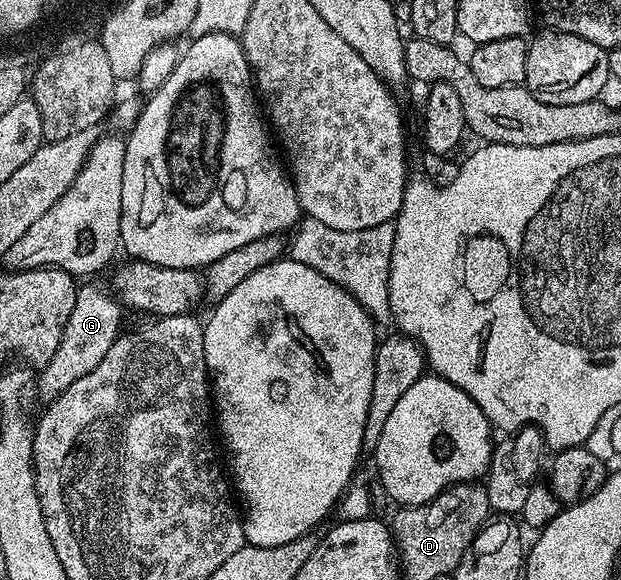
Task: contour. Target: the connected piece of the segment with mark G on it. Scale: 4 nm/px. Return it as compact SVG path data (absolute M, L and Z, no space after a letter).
M91 282L82 283L76 291L73 310L69 313L69 322L65 322L56 353L53 358L49 358L46 366L38 369L37 396L40 401L55 400L65 390L69 390L77 378L85 378L85 374L89 374L89 370L93 370L93 366L97 366L97 362L109 354L109 346L113 346L113 342L121 335L124 305L112 293L111 297L105 289L87 283Z

